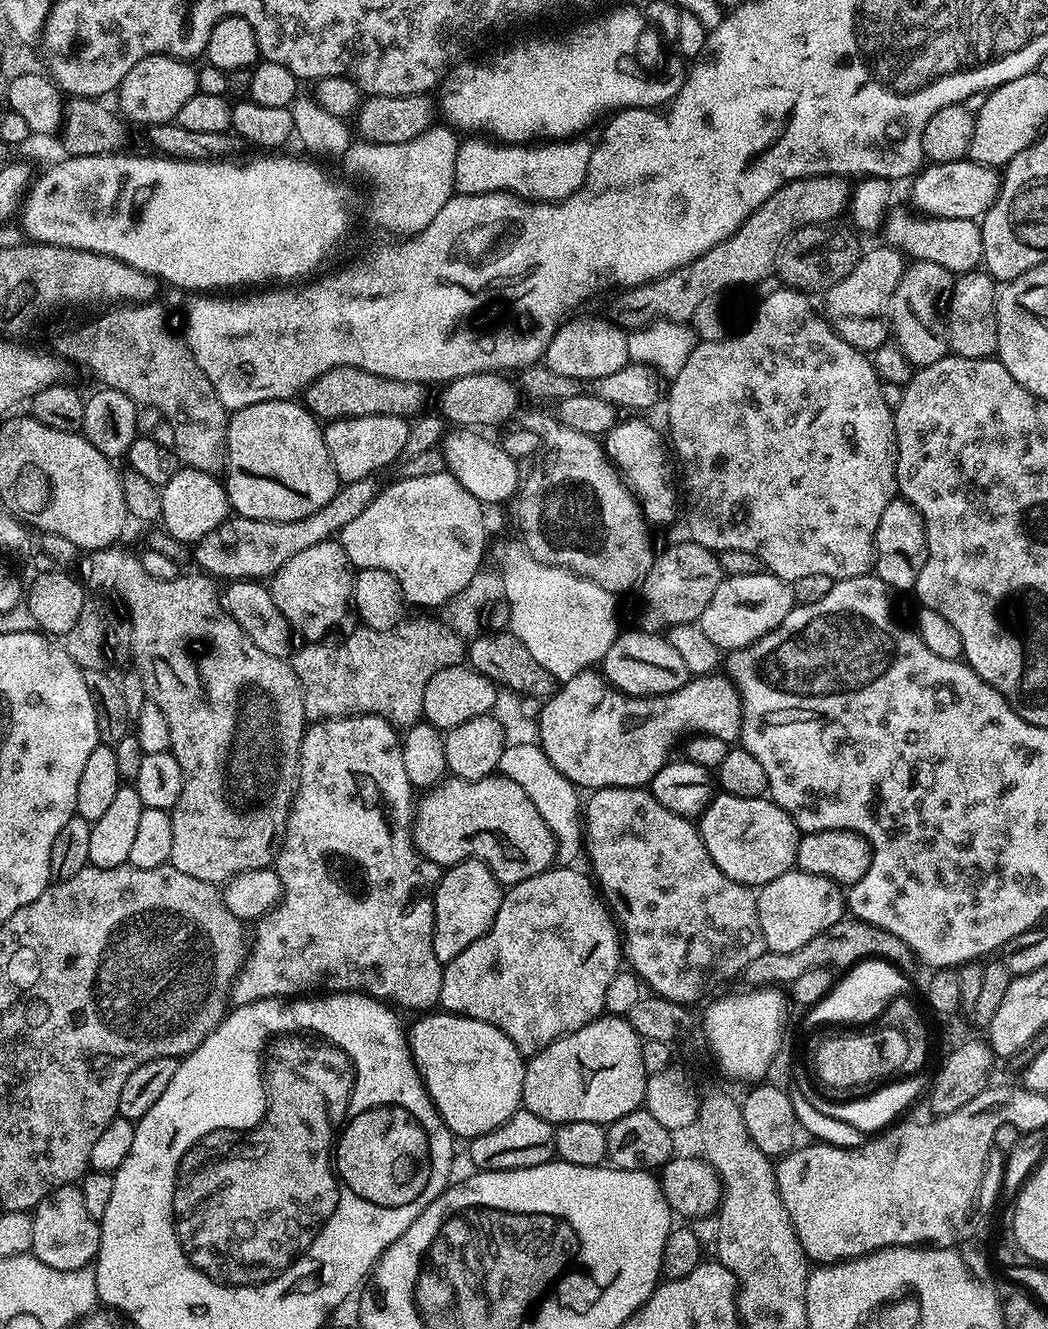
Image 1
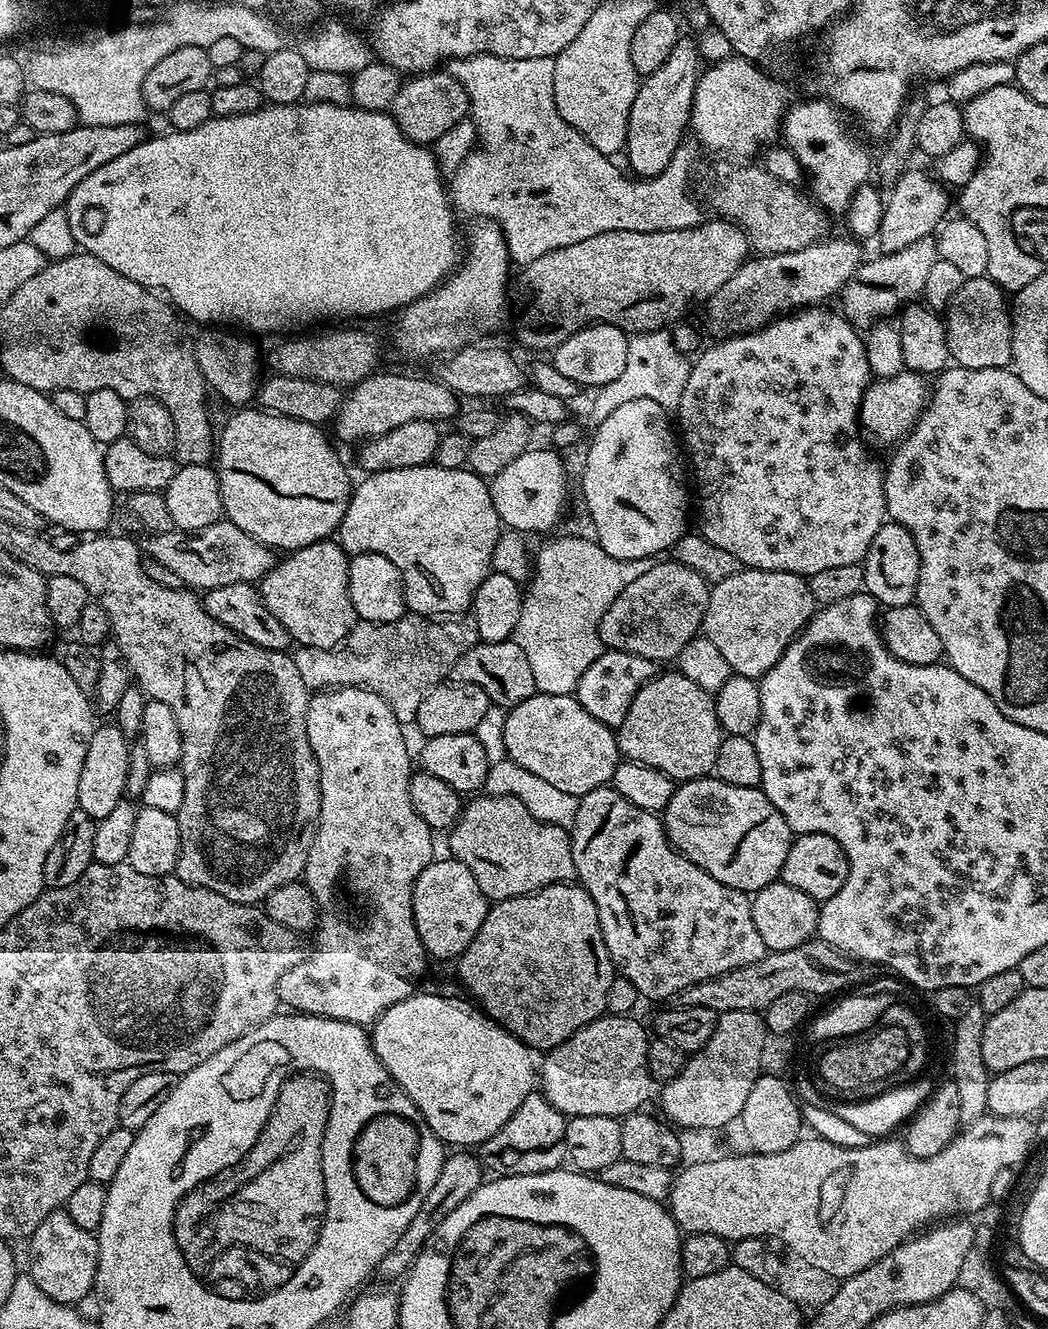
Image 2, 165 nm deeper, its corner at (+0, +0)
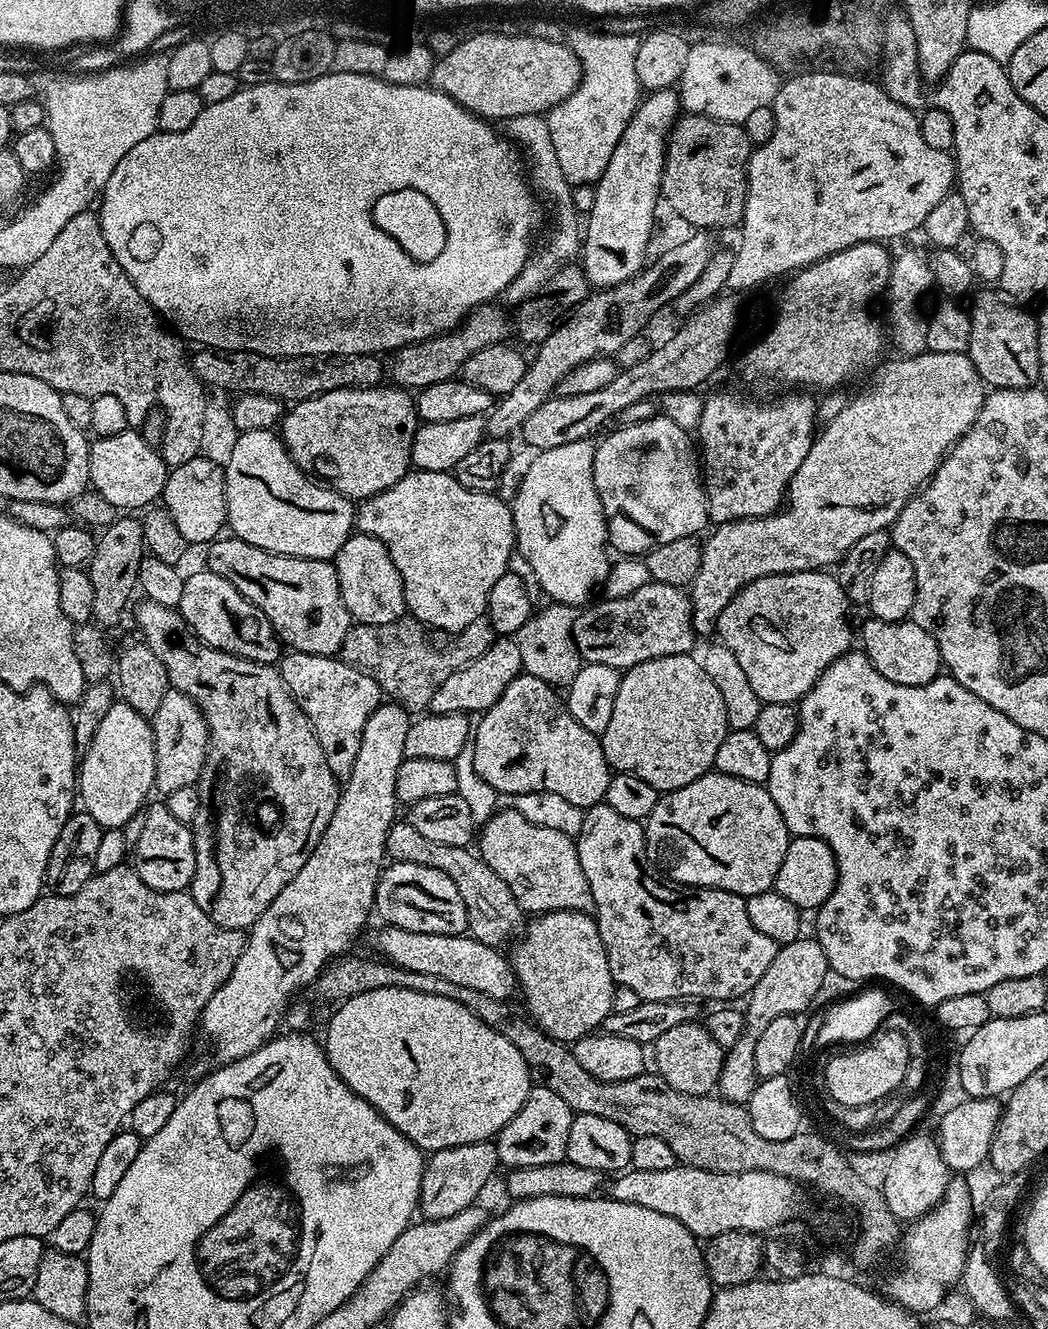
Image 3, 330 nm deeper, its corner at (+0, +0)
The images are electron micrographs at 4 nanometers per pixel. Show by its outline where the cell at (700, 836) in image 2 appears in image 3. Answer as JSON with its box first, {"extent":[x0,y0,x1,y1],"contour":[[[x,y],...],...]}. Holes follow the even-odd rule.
{"extent":[643,770,790,898],"contour":[[[715,770],[707,772],[705,776],[698,778],[694,782],[690,782],[690,786],[682,786],[673,792],[663,793],[657,799],[654,810],[649,814],[648,819],[643,821],[643,826],[644,841],[646,842],[648,856],[657,869],[667,876],[669,880],[677,880],[680,884],[690,885],[691,888],[717,888],[718,890],[726,890],[745,898],[769,891],[775,885],[778,866],[782,866],[782,857],[786,854],[786,846],[790,839],[786,822],[782,818],[778,806],[774,806],[774,798],[770,798],[765,785],[742,782],[738,778],[730,778],[726,774]]]}

